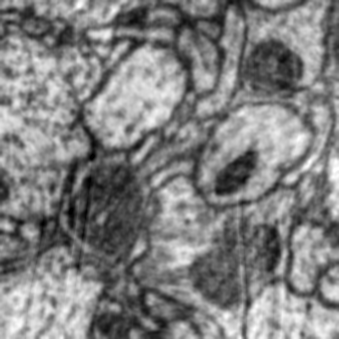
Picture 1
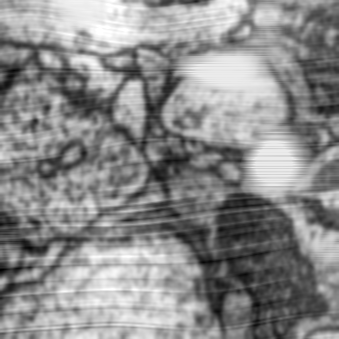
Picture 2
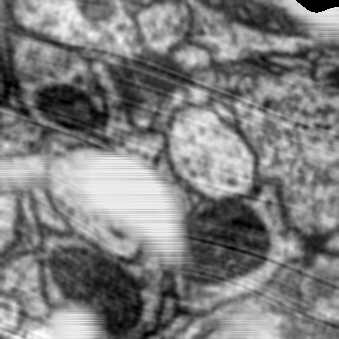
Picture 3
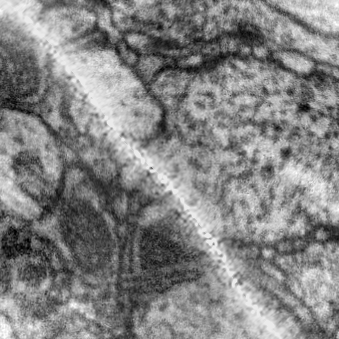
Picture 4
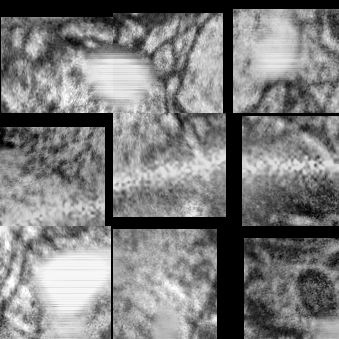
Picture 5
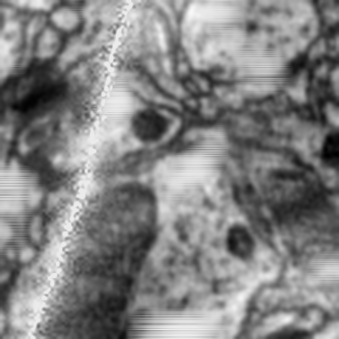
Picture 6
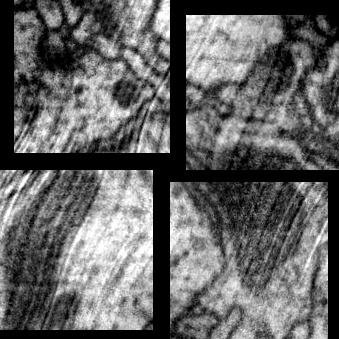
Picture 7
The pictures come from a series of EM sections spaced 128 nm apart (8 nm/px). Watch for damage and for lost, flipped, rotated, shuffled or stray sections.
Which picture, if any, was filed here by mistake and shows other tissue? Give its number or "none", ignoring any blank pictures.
none

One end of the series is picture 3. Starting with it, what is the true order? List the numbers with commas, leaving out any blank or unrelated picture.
3, 1, 4, 5, 2, 7, 6

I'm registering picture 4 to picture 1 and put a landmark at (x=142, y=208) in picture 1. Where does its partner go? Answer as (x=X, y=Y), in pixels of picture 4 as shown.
(x=125, y=238)

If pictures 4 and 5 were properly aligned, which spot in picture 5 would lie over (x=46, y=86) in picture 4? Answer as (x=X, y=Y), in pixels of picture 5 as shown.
(x=311, y=46)

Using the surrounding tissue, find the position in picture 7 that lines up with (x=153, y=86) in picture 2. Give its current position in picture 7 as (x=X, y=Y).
(x=126, y=8)

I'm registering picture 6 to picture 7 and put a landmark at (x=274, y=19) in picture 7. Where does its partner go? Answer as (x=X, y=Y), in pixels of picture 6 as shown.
(x=285, y=21)

